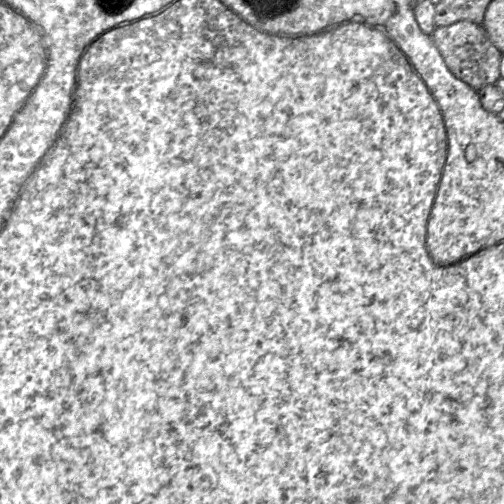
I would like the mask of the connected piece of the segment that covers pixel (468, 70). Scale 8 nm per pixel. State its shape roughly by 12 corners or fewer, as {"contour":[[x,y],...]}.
{"contour":[[482,24],[431,38],[451,73],[476,91],[495,84],[502,52]]}

